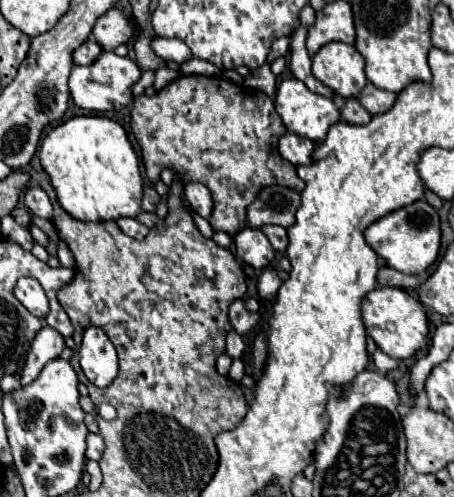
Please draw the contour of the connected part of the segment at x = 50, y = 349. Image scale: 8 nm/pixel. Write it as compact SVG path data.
M44 326L36 334L36 338L32 342L30 354L28 354L26 364L22 368L22 374L20 374L20 384L22 386L32 384L38 378L38 374L42 372L42 368L50 360L58 358L62 354L62 350L64 350L64 338L62 338L62 334L58 330L54 330L54 328L50 328L50 326Z

